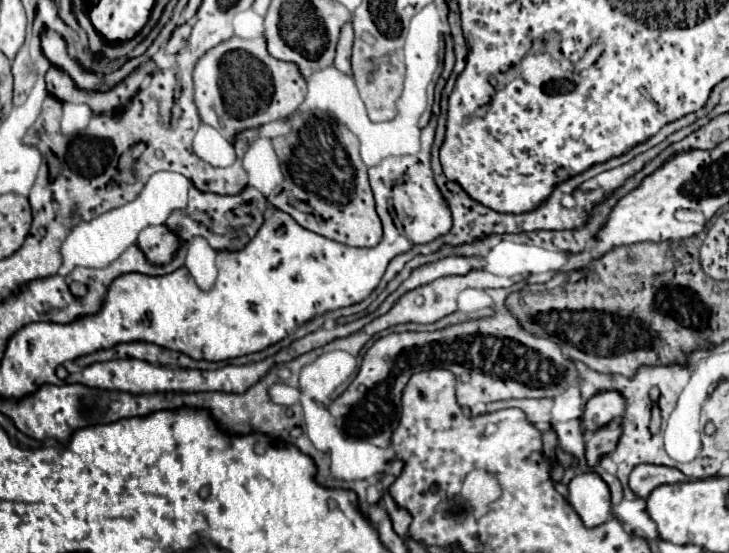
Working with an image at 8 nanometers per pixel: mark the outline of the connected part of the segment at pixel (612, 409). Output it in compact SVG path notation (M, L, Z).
M610 390L610 392L594 394L586 402L586 408L584 408L584 414L582 414L584 430L594 432L594 430L610 424L612 420L616 420L618 416L624 414L624 408L626 408L626 402L622 400L620 392Z

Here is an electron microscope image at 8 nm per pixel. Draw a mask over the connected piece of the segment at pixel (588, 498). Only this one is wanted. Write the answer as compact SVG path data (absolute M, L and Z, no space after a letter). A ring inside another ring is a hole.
M596 472L576 474L568 484L568 502L587 528L594 528L612 516L610 488Z

